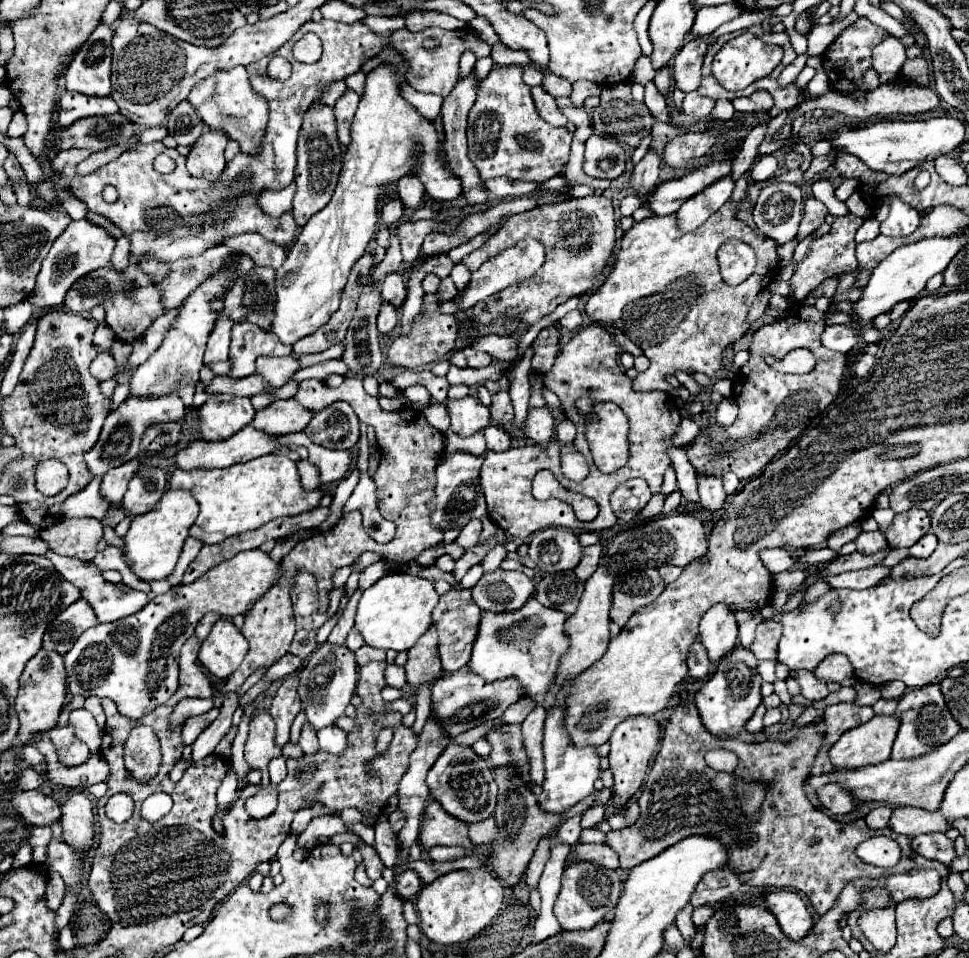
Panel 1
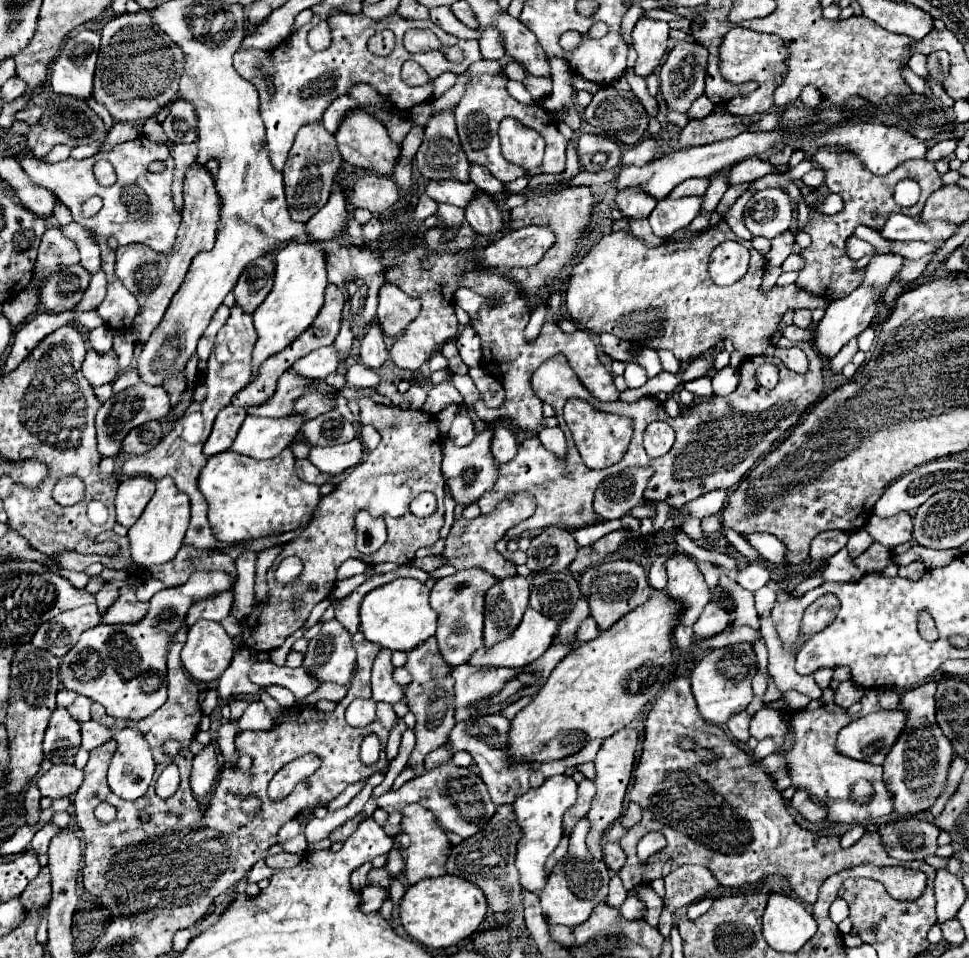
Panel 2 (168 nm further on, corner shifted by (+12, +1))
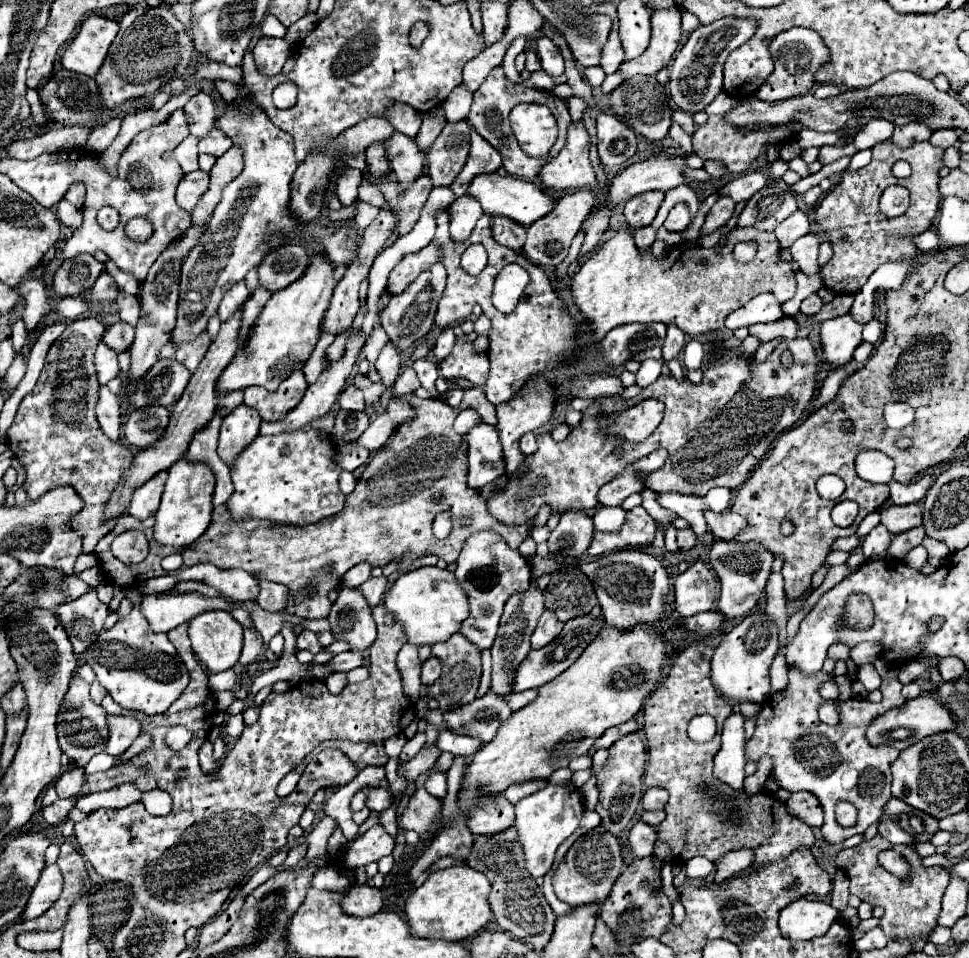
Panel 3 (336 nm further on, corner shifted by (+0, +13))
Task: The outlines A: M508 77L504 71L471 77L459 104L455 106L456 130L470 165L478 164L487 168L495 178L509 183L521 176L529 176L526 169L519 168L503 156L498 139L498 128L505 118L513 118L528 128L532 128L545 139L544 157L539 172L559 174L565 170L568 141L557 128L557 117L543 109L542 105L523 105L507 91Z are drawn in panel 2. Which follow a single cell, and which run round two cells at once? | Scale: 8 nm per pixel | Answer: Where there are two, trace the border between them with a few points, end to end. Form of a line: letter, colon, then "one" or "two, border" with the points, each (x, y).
A: one

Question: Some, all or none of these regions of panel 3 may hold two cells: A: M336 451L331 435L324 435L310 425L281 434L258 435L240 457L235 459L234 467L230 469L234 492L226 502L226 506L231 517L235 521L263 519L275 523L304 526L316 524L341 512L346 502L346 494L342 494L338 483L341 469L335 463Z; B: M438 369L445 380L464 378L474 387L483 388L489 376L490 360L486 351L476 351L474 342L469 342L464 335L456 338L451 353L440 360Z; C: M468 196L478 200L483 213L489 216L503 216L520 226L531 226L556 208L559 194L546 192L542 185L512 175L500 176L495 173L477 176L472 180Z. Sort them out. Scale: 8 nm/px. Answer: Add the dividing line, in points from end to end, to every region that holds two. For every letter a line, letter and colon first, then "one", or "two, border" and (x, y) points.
A: one
B: one
C: one

